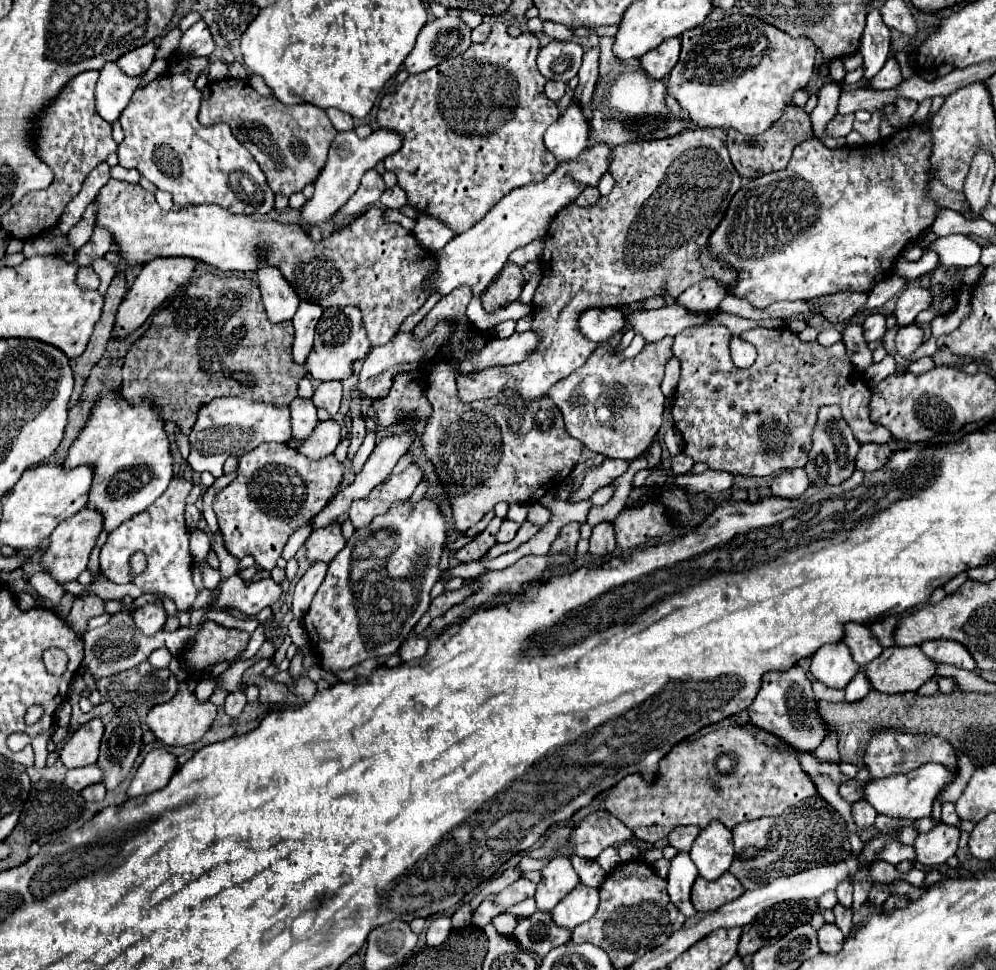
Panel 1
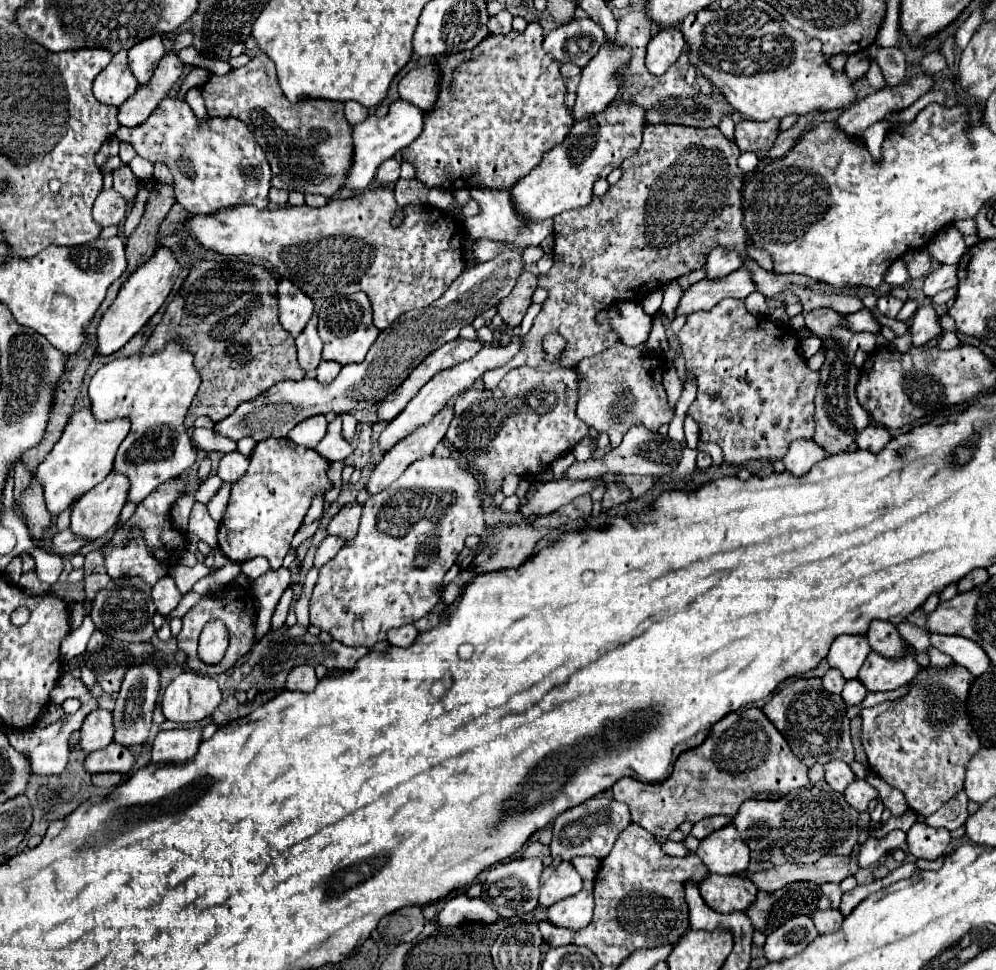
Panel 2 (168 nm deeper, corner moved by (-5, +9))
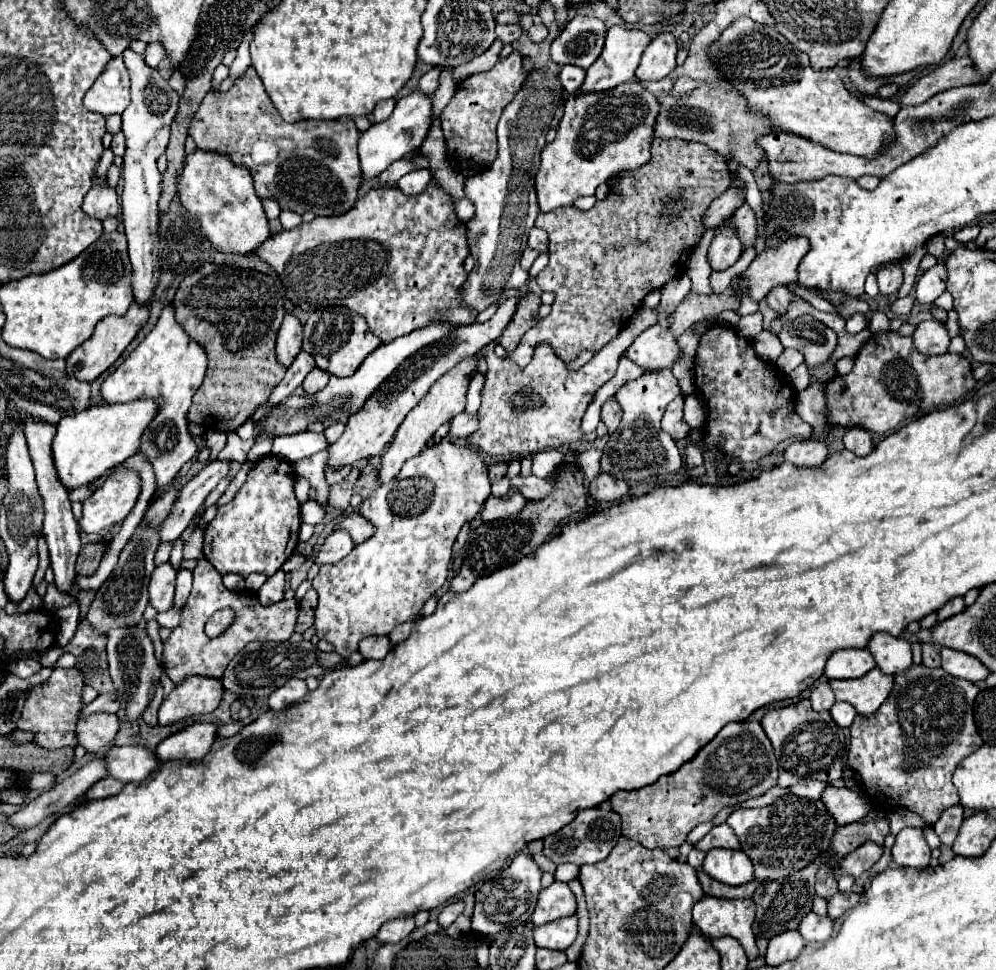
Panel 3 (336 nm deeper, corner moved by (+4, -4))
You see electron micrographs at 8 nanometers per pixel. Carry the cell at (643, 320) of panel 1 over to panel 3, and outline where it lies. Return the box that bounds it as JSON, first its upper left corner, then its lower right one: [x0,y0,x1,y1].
[729,238,807,300]

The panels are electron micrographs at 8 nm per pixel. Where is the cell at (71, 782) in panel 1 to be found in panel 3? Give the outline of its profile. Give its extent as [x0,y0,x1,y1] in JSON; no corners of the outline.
[105,746,157,784]

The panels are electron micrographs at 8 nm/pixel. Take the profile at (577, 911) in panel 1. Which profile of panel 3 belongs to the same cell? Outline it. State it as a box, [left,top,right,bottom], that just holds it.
[533,914,577,950]

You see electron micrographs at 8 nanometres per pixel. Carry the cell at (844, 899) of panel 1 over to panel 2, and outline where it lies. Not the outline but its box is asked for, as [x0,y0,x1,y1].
[734,781,858,871]

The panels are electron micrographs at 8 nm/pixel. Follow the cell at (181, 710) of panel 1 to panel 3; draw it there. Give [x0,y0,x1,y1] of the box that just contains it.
[159,676,223,726]

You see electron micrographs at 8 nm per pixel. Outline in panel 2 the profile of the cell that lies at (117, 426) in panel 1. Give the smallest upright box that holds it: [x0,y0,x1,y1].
[90,341,200,501]

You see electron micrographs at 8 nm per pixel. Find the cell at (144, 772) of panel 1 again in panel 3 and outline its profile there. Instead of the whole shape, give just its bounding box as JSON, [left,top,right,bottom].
[155,722,217,764]

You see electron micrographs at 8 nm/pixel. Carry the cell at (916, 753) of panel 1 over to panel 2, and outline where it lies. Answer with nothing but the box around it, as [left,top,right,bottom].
[860,665,980,815]

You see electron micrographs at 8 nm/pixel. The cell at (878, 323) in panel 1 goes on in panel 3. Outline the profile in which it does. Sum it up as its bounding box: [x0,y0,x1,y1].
[891,296,915,318]

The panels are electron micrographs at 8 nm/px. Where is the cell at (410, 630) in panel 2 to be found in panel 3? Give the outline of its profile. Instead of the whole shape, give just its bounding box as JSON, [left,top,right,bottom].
[359,636,391,660]

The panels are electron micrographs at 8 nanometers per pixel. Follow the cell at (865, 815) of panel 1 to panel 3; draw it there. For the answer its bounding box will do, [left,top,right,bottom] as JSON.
[821,786,871,826]

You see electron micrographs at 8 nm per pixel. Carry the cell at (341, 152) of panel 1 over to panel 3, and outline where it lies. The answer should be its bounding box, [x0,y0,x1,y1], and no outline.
[359,92,433,180]

